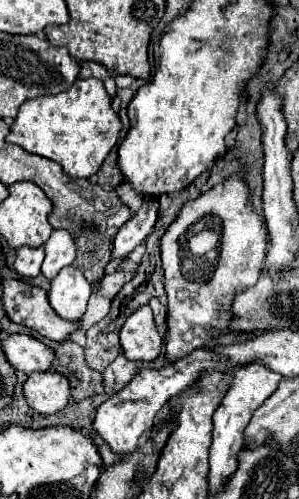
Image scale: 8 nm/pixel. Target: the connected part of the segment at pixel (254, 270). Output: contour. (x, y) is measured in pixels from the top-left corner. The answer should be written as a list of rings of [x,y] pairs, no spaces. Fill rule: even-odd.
[[[232,176],[216,188],[208,190],[196,200],[184,204],[178,218],[170,224],[166,234],[162,236],[162,266],[168,294],[168,330],[166,330],[166,352],[168,360],[184,358],[190,352],[204,348],[212,342],[210,328],[226,330],[234,314],[230,312],[230,304],[236,292],[254,286],[264,266],[266,256],[266,230],[262,226],[262,218],[254,214],[248,206],[248,186],[242,176]],[[200,222],[210,226],[214,224],[220,234],[220,252],[214,270],[208,272],[190,272],[182,266],[182,250],[184,240],[200,232]]]

